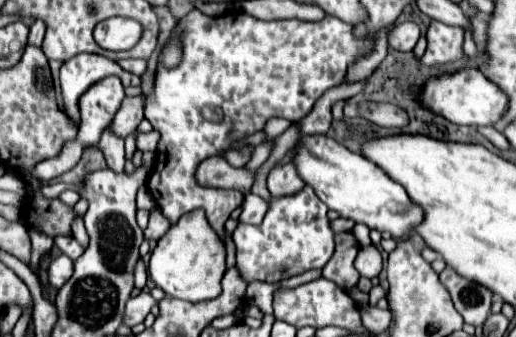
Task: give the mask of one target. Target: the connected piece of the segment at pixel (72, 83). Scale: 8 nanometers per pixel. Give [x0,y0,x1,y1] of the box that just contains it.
[61,53,141,125]

